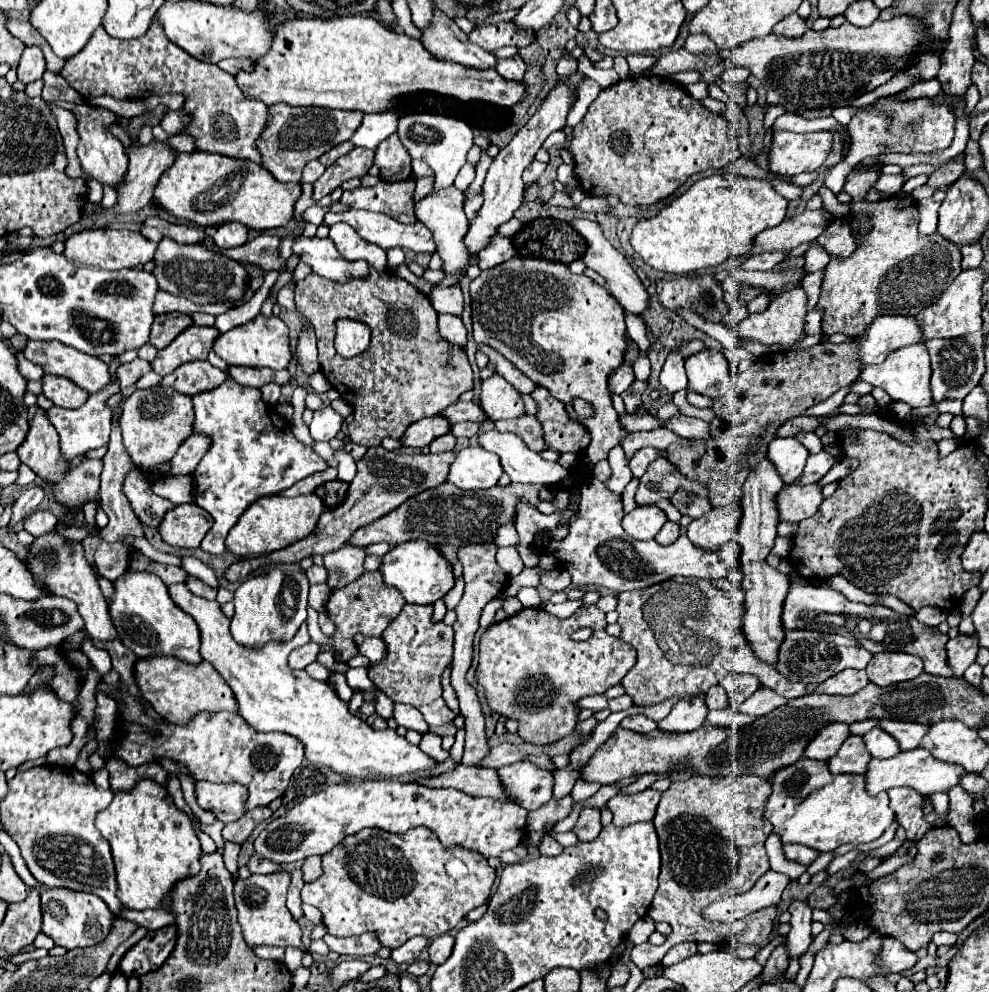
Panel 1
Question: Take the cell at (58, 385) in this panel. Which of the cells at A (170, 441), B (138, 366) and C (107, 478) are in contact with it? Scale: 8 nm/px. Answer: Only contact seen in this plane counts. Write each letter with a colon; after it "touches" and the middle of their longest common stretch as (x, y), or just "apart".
A: apart
B: apart
C: apart

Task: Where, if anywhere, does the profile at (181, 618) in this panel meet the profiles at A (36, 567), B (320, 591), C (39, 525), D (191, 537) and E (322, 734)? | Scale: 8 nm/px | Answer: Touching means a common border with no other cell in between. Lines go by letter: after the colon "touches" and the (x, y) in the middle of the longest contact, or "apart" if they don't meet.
A: touches (111, 620)
B: apart
C: apart
D: apart
E: touches (191, 616)

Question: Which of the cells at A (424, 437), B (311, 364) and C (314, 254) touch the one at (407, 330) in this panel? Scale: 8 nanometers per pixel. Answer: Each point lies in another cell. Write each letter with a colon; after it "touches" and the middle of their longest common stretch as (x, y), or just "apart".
A: touches (418, 419)
B: touches (317, 347)
C: touches (339, 282)

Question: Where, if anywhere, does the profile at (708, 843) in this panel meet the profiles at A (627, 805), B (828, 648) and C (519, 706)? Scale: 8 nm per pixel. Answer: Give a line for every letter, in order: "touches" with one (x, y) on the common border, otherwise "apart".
A: touches (657, 806)
B: apart
C: apart

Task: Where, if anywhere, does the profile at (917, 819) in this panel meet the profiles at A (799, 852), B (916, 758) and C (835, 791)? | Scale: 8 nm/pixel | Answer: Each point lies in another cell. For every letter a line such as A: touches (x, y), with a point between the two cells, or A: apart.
A: apart
B: touches (906, 786)
C: touches (890, 805)

